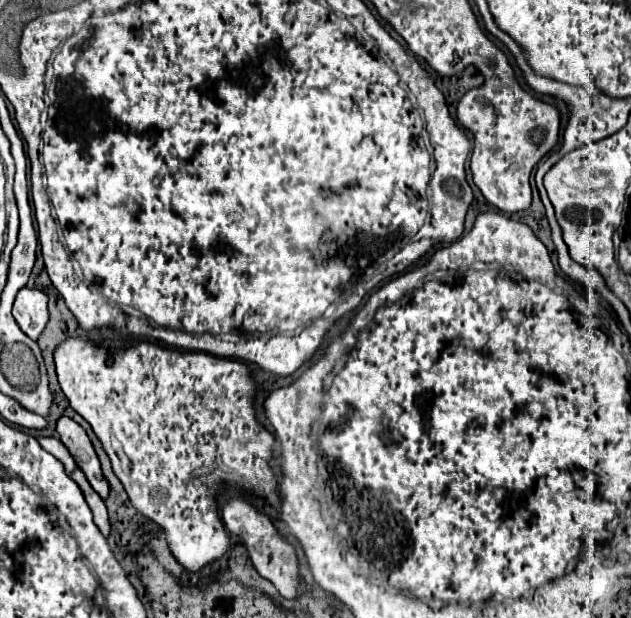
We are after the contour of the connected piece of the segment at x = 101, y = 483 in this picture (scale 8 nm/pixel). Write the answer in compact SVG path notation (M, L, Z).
M62 416L56 424L56 432L58 432L62 444L68 448L68 452L74 456L78 468L84 472L90 486L102 498L106 498L108 496L108 482L102 476L98 456L96 456L96 452L92 448L92 442L90 442L88 434L84 432L84 428L80 424L76 424L72 418Z

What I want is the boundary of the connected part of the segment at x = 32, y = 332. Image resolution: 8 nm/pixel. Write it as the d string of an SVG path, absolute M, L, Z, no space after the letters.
M22 288L16 296L12 310L18 326L32 340L38 340L50 314L48 314L48 296L36 288Z

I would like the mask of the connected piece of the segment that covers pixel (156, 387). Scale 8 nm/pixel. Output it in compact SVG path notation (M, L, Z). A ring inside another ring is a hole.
M82 338L64 340L54 352L54 362L70 406L92 426L130 502L164 528L174 558L190 572L218 560L230 546L216 506L220 486L232 482L258 496L268 496L276 488L270 466L276 440L254 418L254 382L246 364L206 352L168 350L154 342L138 342L110 358L104 348Z

